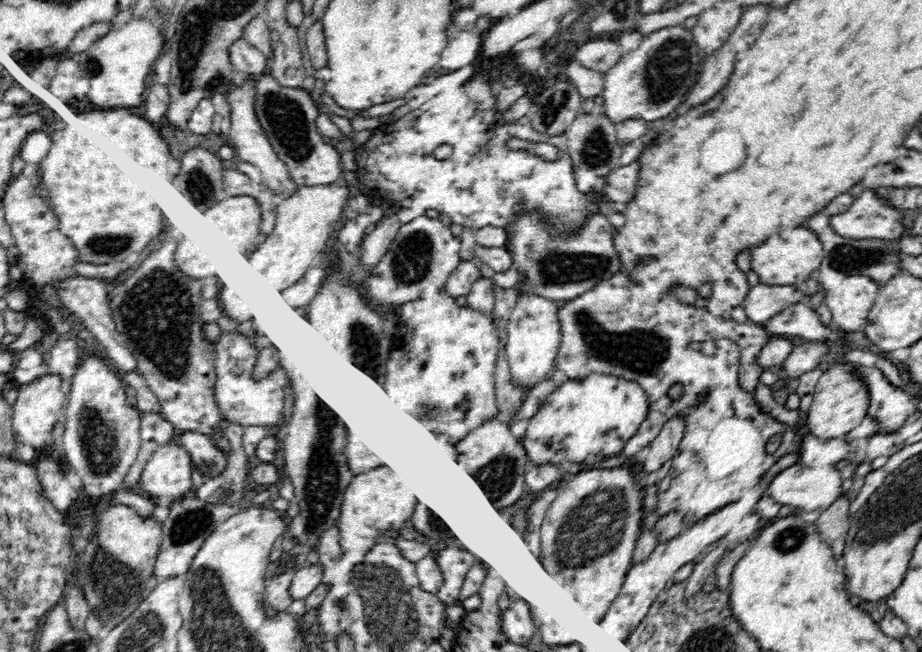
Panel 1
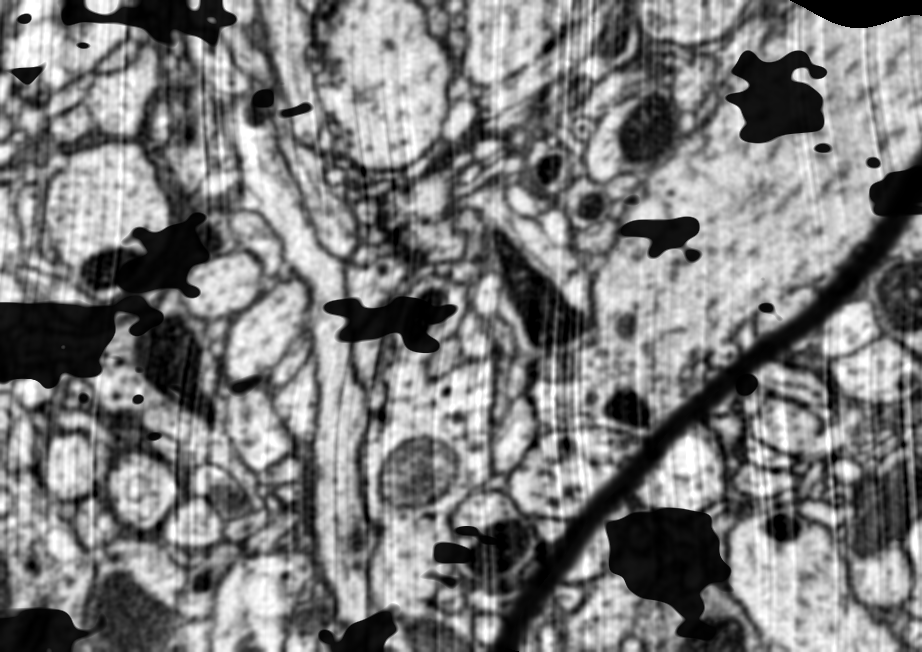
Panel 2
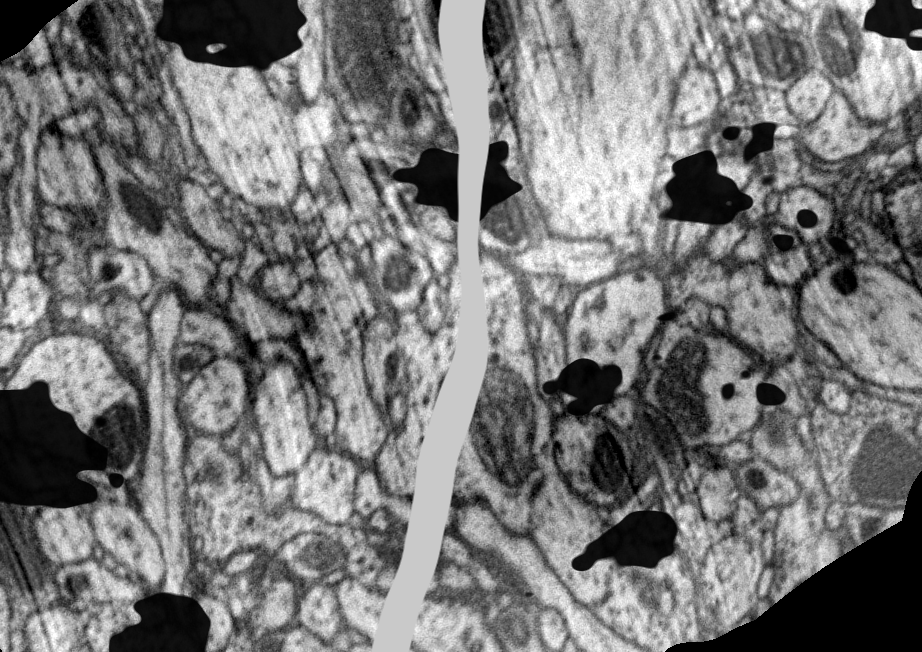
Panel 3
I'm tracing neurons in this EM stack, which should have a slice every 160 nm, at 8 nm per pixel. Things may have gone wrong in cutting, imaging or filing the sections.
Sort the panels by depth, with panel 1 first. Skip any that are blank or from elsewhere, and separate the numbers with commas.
1, 2, 3

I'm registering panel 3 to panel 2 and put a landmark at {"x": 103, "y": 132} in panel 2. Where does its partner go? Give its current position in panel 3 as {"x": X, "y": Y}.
{"x": 39, "y": 333}

